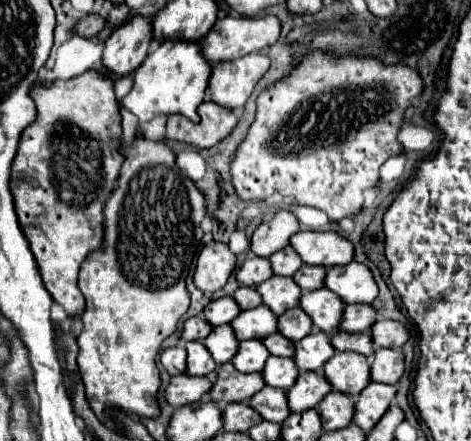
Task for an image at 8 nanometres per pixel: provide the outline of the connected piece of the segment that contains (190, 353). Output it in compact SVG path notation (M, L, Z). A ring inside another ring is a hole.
M187 342L185 350L187 350L187 370L185 370L187 376L207 376L215 372L217 364L213 362L213 358L209 358L201 342Z

